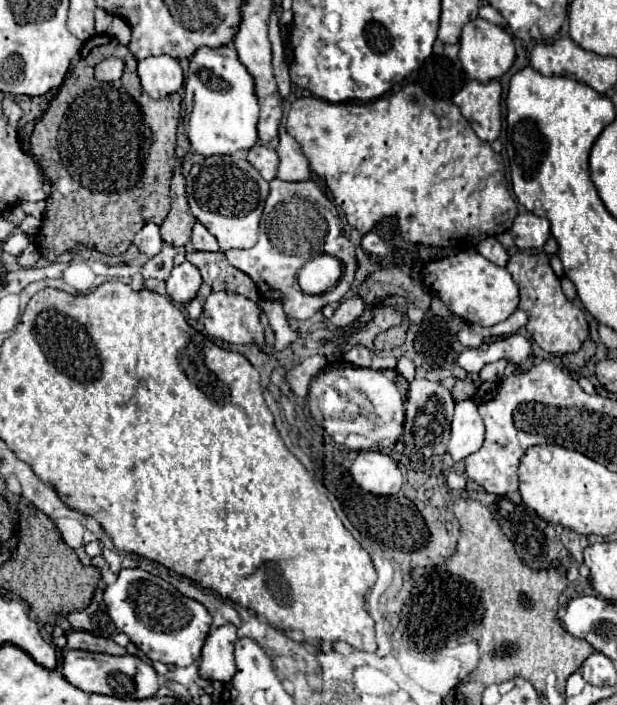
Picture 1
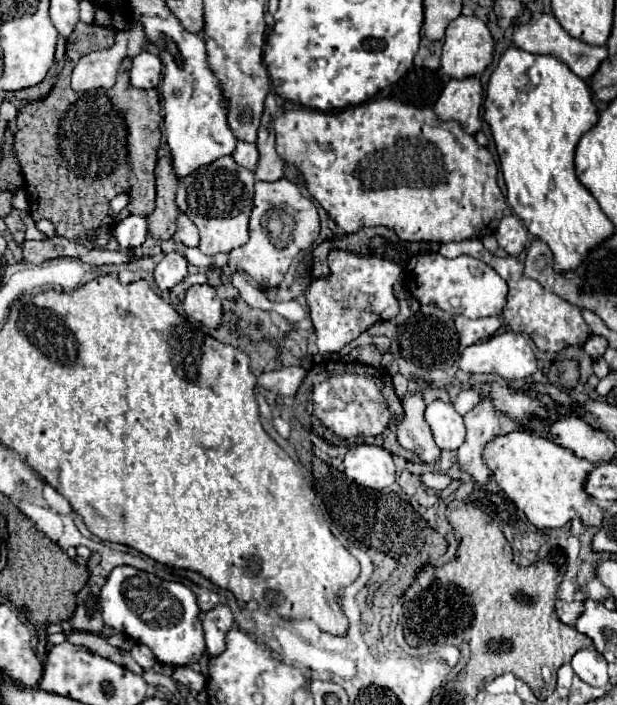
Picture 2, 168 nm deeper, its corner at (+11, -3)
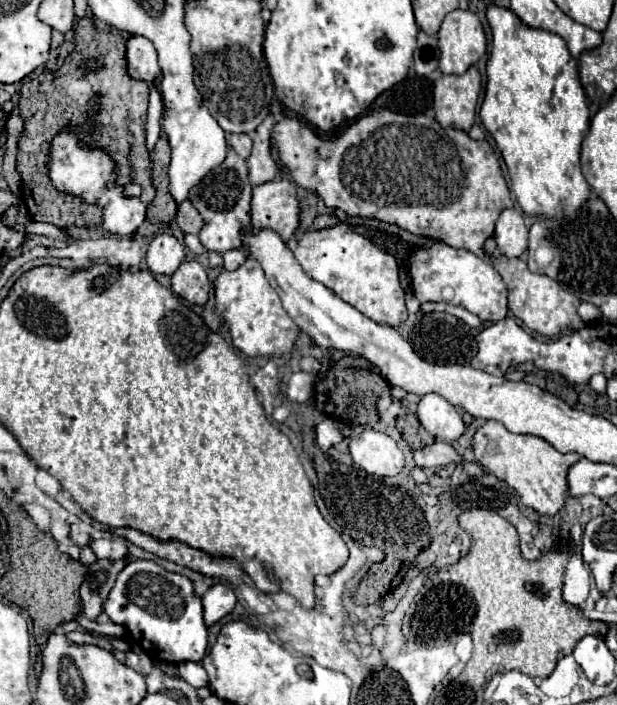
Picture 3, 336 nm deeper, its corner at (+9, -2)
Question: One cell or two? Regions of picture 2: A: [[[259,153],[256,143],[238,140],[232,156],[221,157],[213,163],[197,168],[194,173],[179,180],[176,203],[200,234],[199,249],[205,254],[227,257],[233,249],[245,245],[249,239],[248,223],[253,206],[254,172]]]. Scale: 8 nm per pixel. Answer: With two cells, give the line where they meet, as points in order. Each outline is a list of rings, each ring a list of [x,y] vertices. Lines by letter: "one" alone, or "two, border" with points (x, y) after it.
A: two, border (232, 155), (239, 164), (253, 172)

